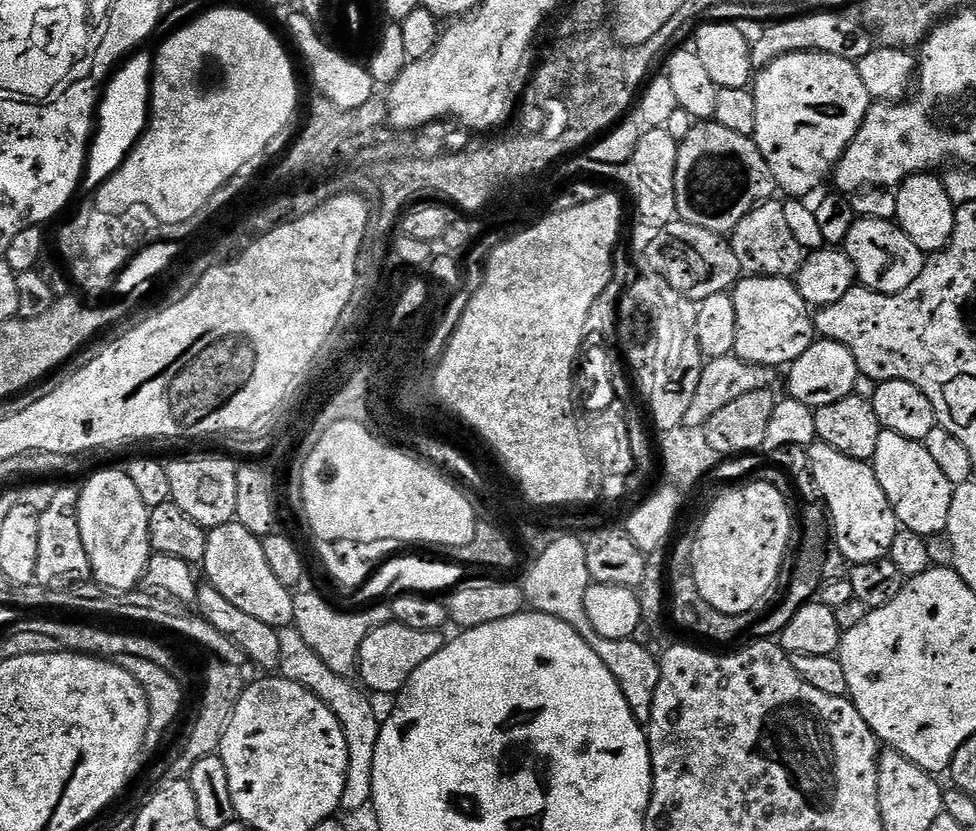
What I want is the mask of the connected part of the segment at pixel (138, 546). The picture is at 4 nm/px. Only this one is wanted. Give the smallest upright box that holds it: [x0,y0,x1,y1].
[78,468,153,592]

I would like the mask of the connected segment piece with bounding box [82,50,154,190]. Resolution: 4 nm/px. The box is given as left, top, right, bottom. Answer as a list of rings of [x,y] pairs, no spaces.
[[[145,50],[131,55],[109,79],[101,95],[94,137],[89,147],[89,160],[82,180],[83,187],[95,190],[101,186],[123,164],[133,145],[143,135],[150,116],[151,75],[154,58]]]

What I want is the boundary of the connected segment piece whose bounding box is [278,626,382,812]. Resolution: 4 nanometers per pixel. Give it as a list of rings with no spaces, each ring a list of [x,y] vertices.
[[[294,626],[278,631],[278,642],[282,649],[282,658],[278,669],[285,680],[293,680],[308,688],[334,713],[342,730],[346,734],[348,747],[348,777],[342,790],[340,808],[348,812],[360,812],[372,802],[372,771],[374,770],[374,750],[380,737],[381,717],[376,717],[376,708],[372,705],[373,697],[359,683],[351,684],[347,675],[330,670],[322,658],[306,643],[306,638],[298,634]]]

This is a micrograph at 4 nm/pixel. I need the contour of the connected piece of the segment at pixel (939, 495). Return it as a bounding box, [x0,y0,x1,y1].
[870,431,954,537]

